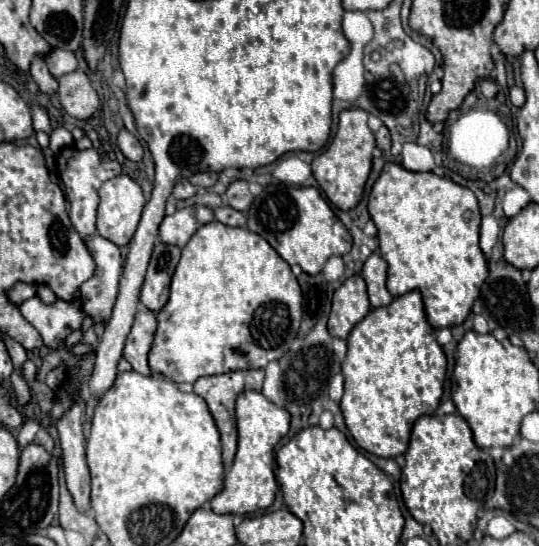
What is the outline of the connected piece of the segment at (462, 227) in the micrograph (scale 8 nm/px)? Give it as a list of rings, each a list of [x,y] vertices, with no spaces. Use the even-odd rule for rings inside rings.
[[[385,163],[369,193],[369,215],[377,225],[379,253],[387,261],[387,289],[393,297],[407,291],[421,291],[431,327],[455,327],[465,321],[473,301],[487,277],[487,261],[479,249],[481,213],[471,189],[437,177],[435,173],[413,173],[397,163]]]

